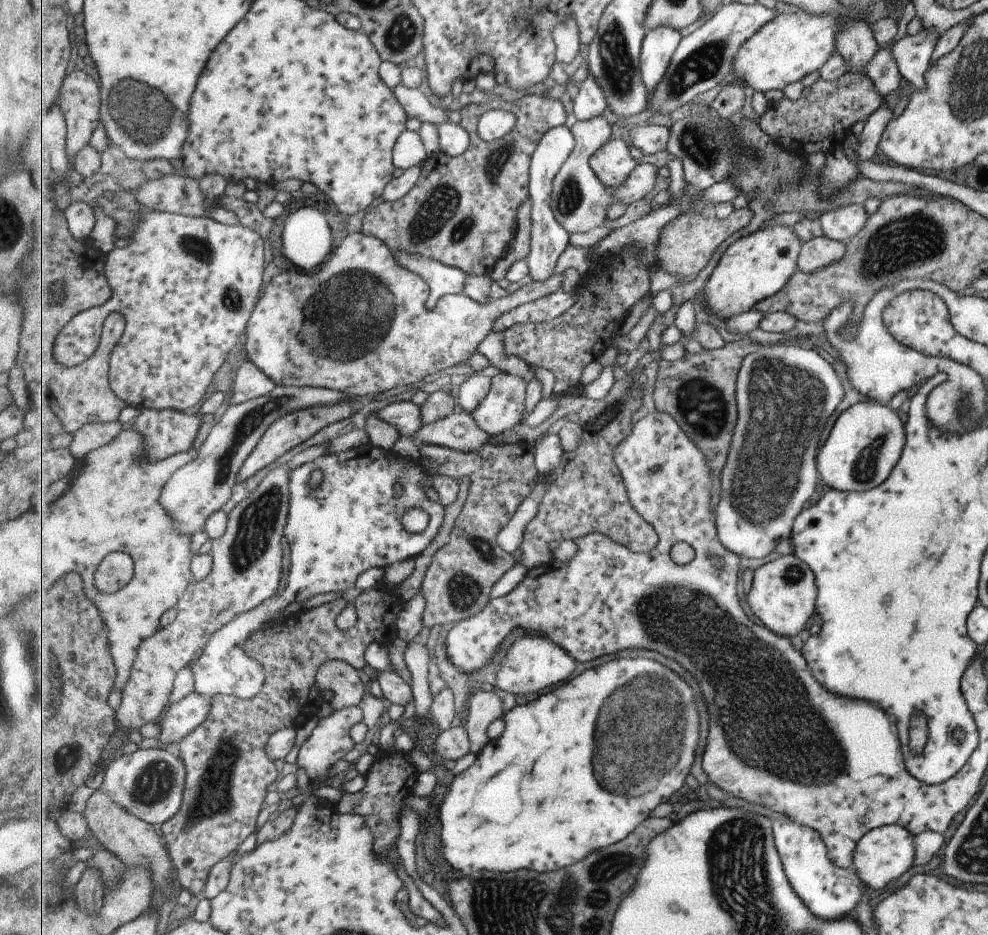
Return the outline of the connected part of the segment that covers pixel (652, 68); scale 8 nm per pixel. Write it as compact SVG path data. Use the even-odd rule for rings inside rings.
M659 27L646 31L642 44L642 75L648 88L648 100L652 101L654 90L660 87L670 67L673 55L683 36L673 27Z

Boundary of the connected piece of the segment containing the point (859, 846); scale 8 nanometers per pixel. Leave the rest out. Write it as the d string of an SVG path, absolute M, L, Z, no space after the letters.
M885 825L868 830L859 839L853 852L851 868L857 871L866 890L883 888L885 884L893 882L893 880L901 876L905 870L912 866L913 837L913 834L907 831L905 827Z

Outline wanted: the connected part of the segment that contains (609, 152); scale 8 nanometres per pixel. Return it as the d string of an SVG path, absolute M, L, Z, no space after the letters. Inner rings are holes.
M620 139L605 143L591 157L590 165L607 187L619 188L638 168L629 146Z

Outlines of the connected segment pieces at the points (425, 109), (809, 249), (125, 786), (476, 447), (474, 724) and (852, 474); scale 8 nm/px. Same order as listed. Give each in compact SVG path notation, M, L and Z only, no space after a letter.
M403 83L394 88L395 96L406 107L409 118L421 119L423 123L442 125L451 122L448 110L431 102L421 90L410 89Z
M814 237L801 244L798 270L805 274L825 269L845 256L846 245L844 241L822 237Z
M139 749L134 753L121 754L117 756L115 760L111 761L109 766L106 766L106 773L103 778L103 784L97 789L103 791L112 801L115 801L118 805L121 804L122 808L128 813L138 816L141 820L151 824L163 824L173 818L182 808L182 802L184 799L185 788L186 788L186 764L181 758L179 753L173 752L172 750L160 750L160 749Z
M457 412L425 425L417 434L415 441L421 443L435 443L447 446L463 453L480 451L489 444L491 435L476 423L472 413Z
M477 691L467 701L467 714L465 716L464 728L469 734L471 750L478 755L490 741L487 736L487 728L497 720L504 718L503 704L497 694Z
M864 400L846 408L835 419L819 449L819 476L825 485L838 491L859 492L881 484L904 445L904 426L894 410L885 405Z

